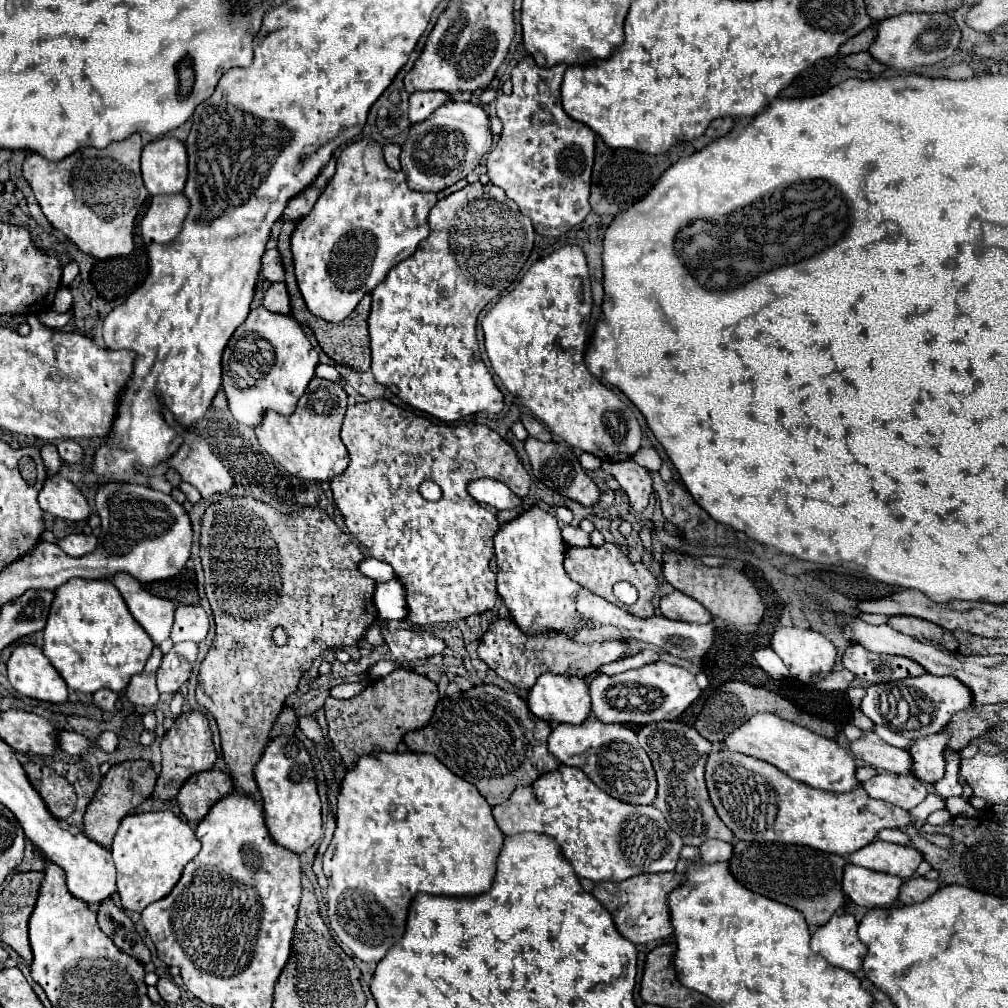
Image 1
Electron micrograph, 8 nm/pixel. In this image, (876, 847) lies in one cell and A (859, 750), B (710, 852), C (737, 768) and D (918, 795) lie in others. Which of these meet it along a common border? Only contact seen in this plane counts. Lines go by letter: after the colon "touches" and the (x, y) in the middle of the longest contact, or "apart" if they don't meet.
A: apart
B: apart
C: touches (861, 847)
D: apart

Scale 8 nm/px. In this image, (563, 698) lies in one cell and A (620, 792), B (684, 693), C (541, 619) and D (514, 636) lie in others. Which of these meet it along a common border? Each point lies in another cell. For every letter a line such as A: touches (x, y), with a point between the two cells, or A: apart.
A: touches (576, 724)
B: touches (590, 699)
C: apart
D: touches (556, 673)

